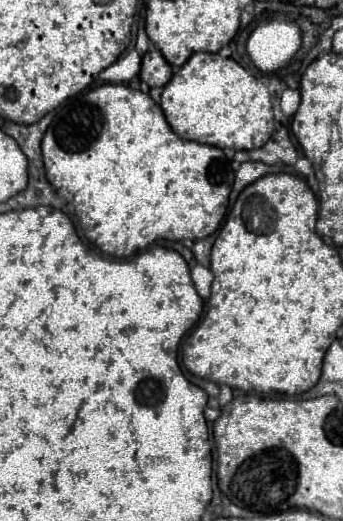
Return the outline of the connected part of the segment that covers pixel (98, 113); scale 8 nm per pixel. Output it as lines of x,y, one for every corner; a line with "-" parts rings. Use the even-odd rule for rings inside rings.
106,83
87,94
77,94
73,98
69,98
67,102
63,102
57,110
55,116
49,124
49,128
45,130
43,142
41,142
41,150
43,150
43,164
45,164
45,172
47,172
47,180
49,184
69,202
75,204
75,212
79,210
79,220
81,220
81,228
87,234
87,238
91,238
93,242
97,242
99,246
103,246
107,250
108,255
116,257
131,257
139,250
142,250
151,244
157,238
175,238
175,240
201,240
205,236
211,236
223,223
228,209
229,192
233,186
233,178
235,172
231,168
229,158
225,156
225,152
217,146
209,146
209,144
201,144
195,140
187,140
181,138
179,134
173,132
173,128
169,126
161,106
151,98
148,93
141,92
139,89
131,88
127,84

